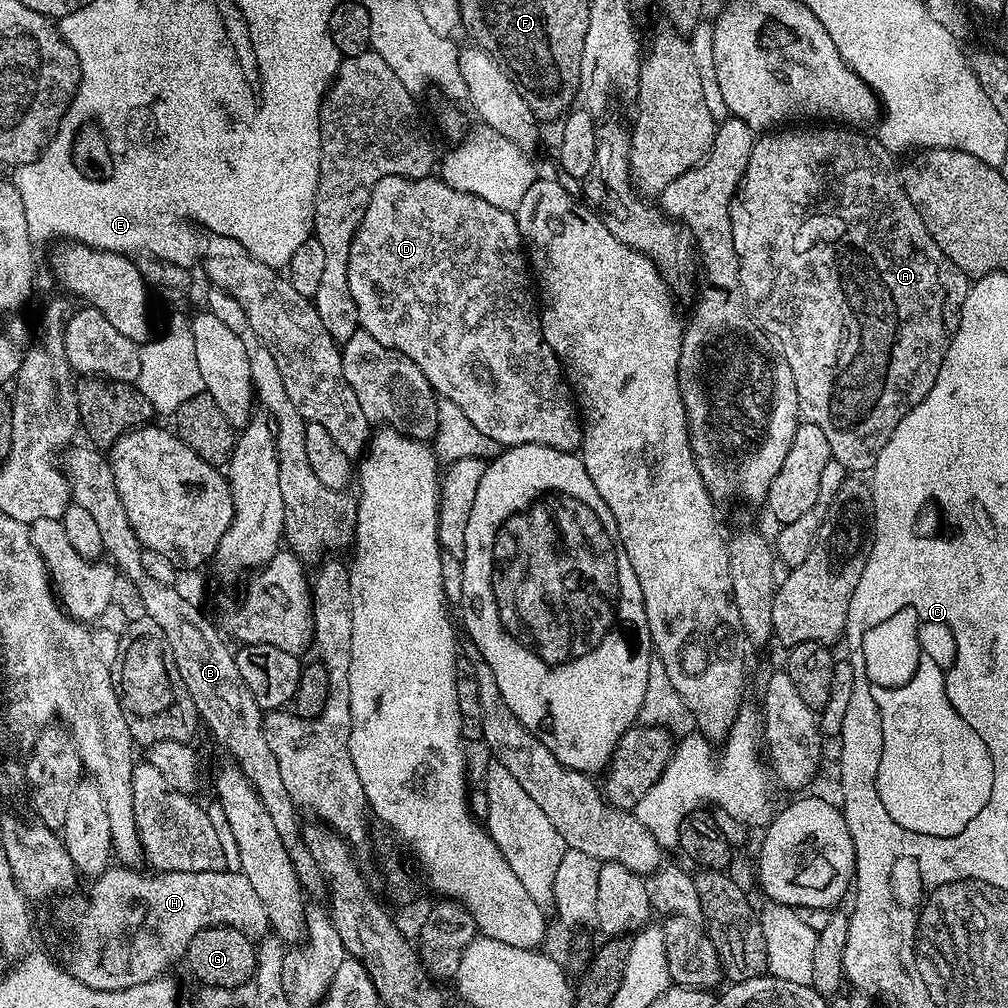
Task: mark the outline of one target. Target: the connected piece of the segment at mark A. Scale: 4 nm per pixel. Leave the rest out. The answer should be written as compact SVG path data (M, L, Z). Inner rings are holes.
M812 126L809 128L812 128L809 132L772 130L757 139L756 145L752 148L752 153L750 154L750 162L746 166L742 183L738 189L738 203L732 208L732 241L736 247L736 256L740 260L738 278L740 279L740 288L744 292L744 303L748 305L748 310L755 327L759 329L769 341L774 342L779 355L784 357L784 361L787 362L790 366L790 370L794 374L794 390L798 390L800 416L803 417L804 420L814 422L814 426L822 426L822 434L826 434L826 442L830 442L833 460L842 462L842 466L849 473L864 474L871 470L878 462L878 454L882 454L882 446L886 446L886 442L890 442L890 434L894 434L894 426L898 426L898 422L902 422L902 418L906 418L906 414L910 414L910 410L914 406L918 406L918 402L922 402L922 398L926 398L926 394L930 394L930 386L934 386L934 378L938 378L938 370L942 366L942 358L946 354L950 339L950 332L943 324L943 296L942 288L938 282L938 266L940 265L942 257L938 242L934 242L934 238L930 238L930 230L926 230L926 222L922 222L918 210L914 210L910 198L904 193L902 176L898 171L898 164L896 168L895 162L892 161L895 160L893 153L889 152L886 146L882 146L879 140L875 138L869 138L869 140L867 140L867 138L864 137L865 133L863 131L853 130L847 126Z

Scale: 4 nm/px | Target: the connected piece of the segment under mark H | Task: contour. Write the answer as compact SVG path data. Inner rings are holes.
M109 866L103 874L91 881L92 886L88 892L86 906L80 902L70 902L56 909L52 916L52 928L57 940L60 941L56 948L58 952L58 954L56 953L57 961L72 977L78 978L78 982L82 982L94 990L113 992L130 986L138 986L142 982L161 979L167 973L164 971L167 970L168 966L174 963L179 956L181 959L187 953L188 944L194 938L194 934L198 934L198 930L203 928L233 928L253 938L263 938L269 935L270 925L266 914L266 906L262 902L262 898L258 898L254 886L250 886L250 878L246 878L244 873L239 870L233 870L233 872L231 870L223 872L156 872L151 874L152 876L136 871L140 870L132 866Z

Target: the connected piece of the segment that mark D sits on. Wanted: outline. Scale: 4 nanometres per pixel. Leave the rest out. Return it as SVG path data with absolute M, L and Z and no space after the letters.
M431 175L420 180L412 180L408 176L387 176L372 187L366 214L358 226L356 237L352 239L348 263L350 294L358 310L360 328L370 334L370 338L382 342L382 346L406 354L406 358L410 358L410 362L417 364L426 374L433 392L460 406L470 422L499 446L541 444L563 452L576 452L582 439L582 420L578 415L574 393L560 367L560 360L550 350L550 346L544 343L538 300L534 295L534 280L530 275L530 265L522 247L515 215L498 206L490 206L490 202L484 202L474 194L454 190L442 178L432 179Z

